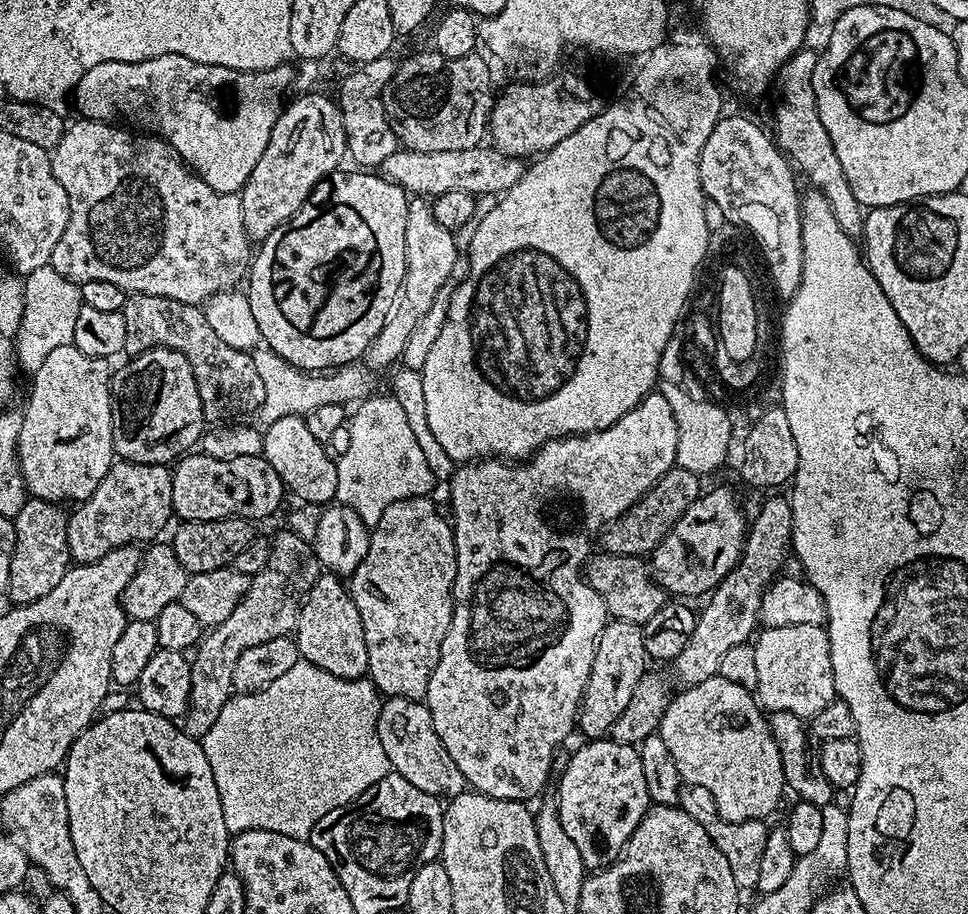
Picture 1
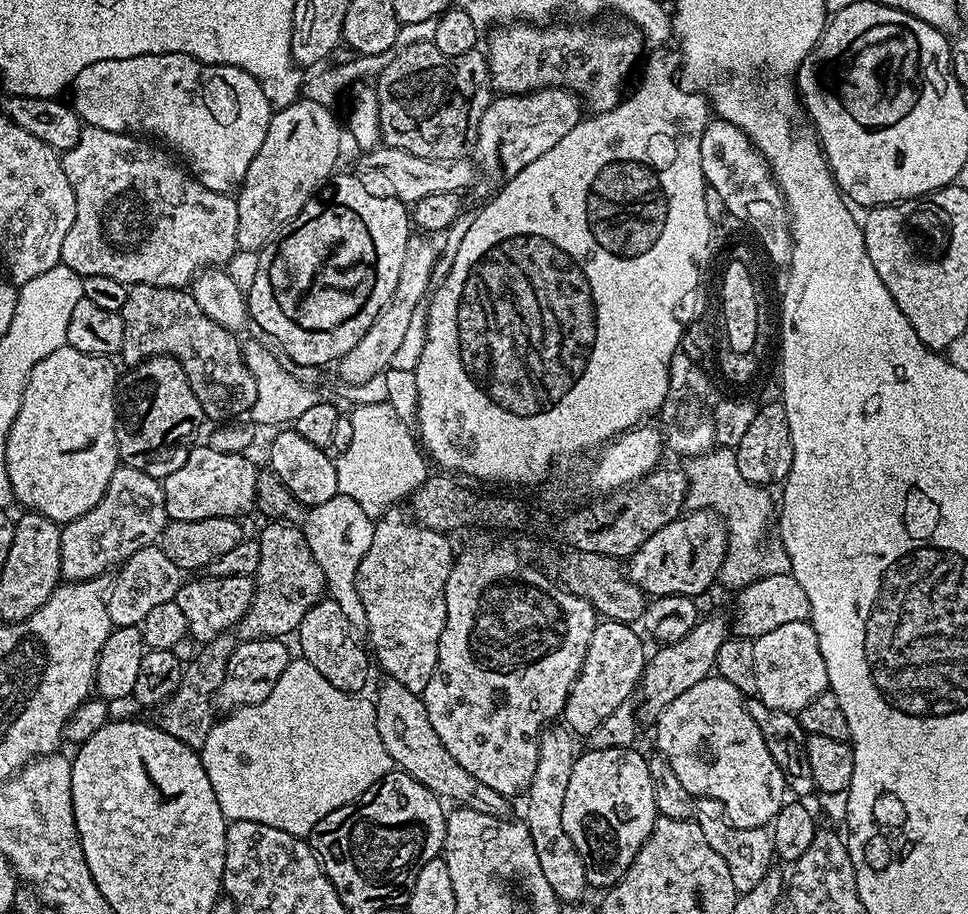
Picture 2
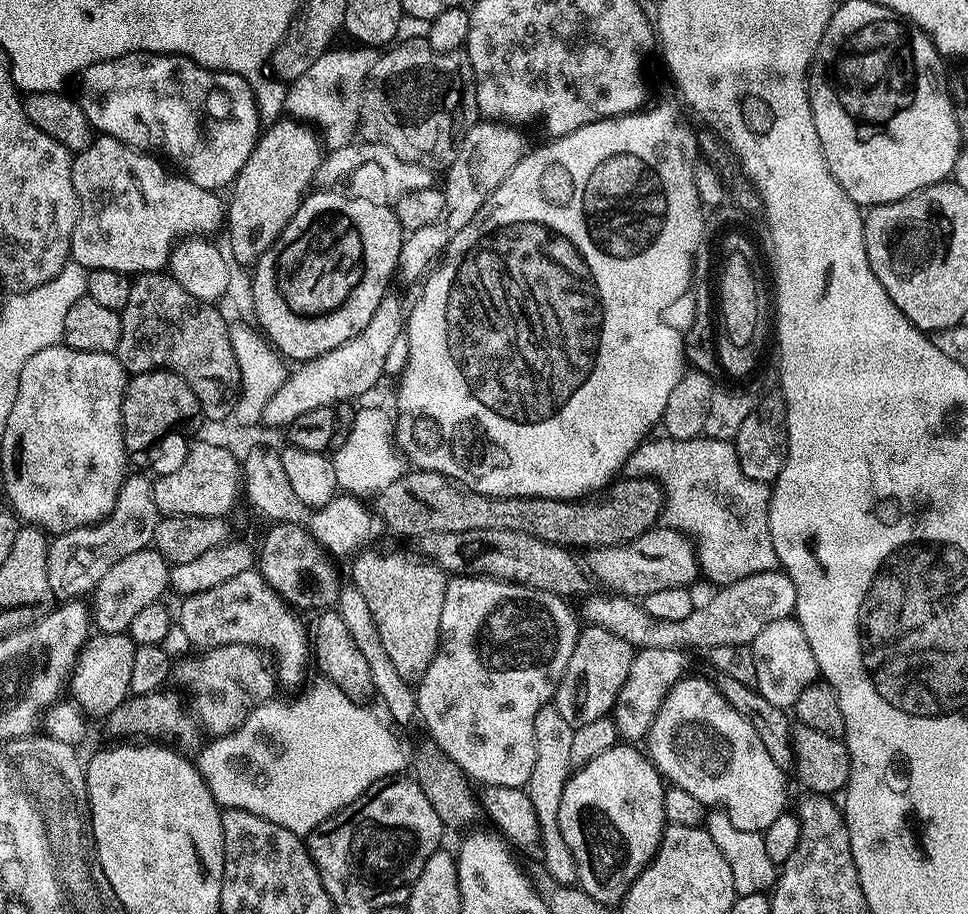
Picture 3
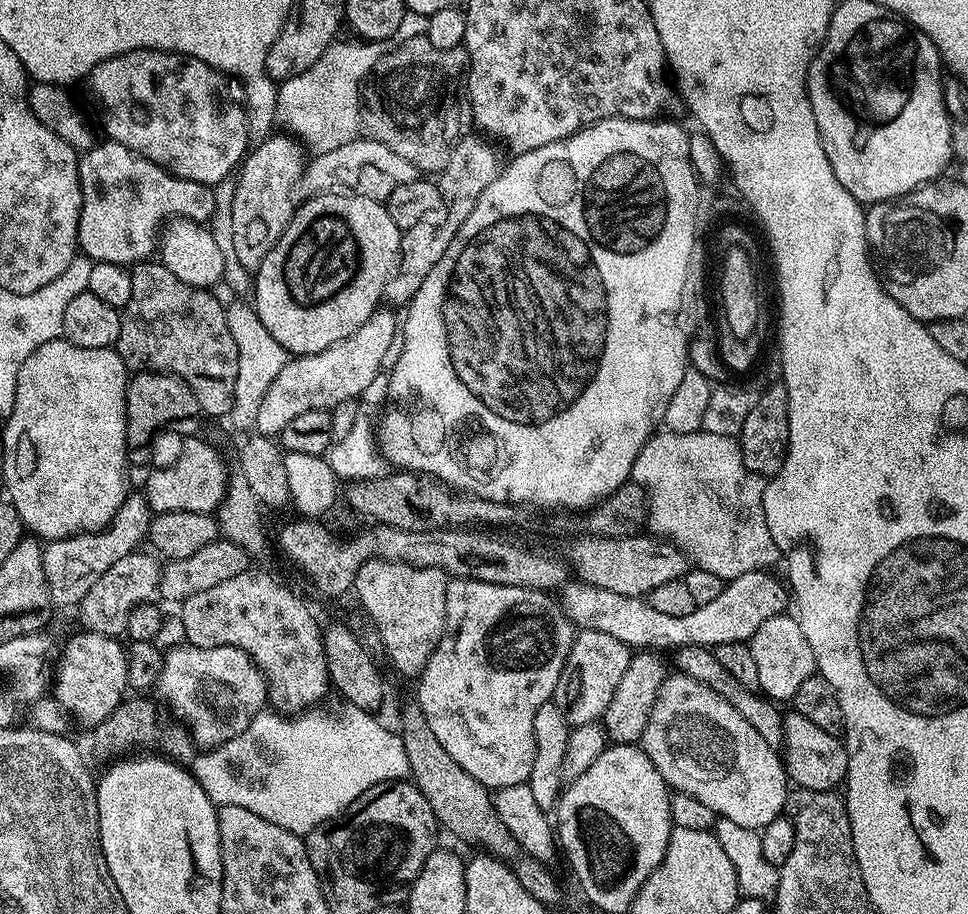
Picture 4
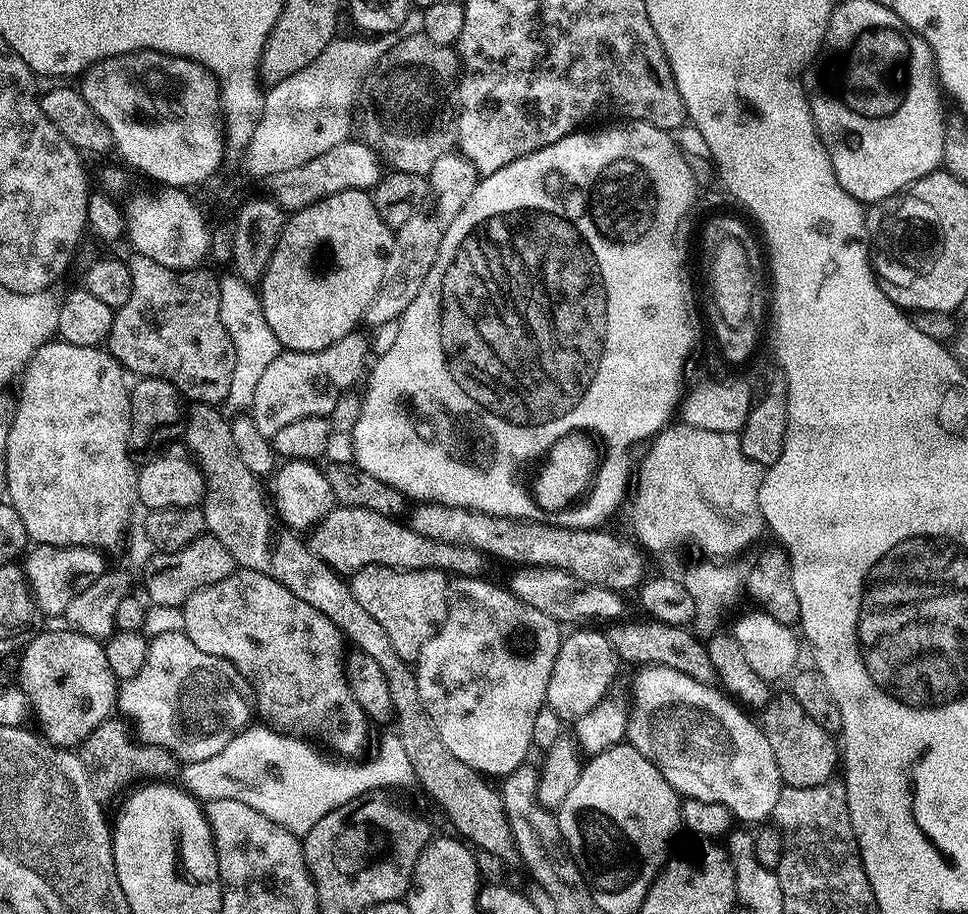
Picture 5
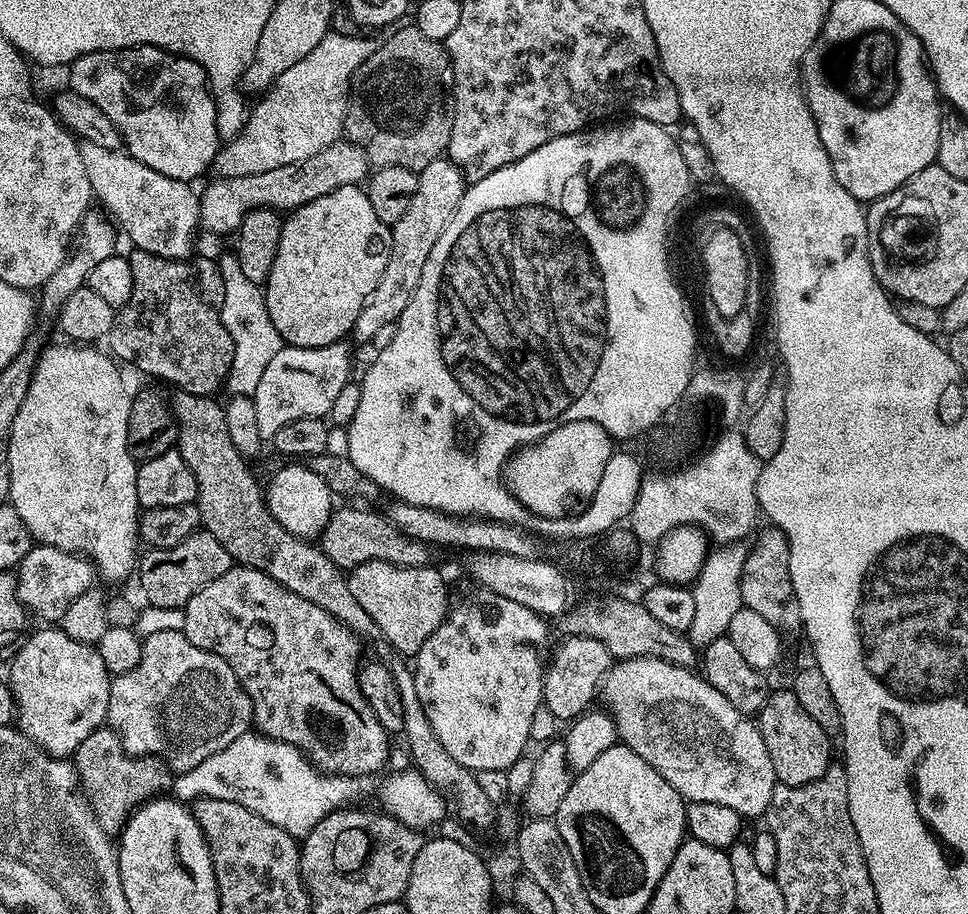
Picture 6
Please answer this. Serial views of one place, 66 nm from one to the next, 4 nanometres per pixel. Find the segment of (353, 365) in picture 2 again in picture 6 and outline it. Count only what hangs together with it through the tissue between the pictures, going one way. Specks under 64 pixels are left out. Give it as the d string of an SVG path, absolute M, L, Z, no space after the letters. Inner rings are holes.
M341 342L321 348L280 347L270 366L266 366L258 390L250 398L254 402L260 436L270 438L278 434L278 430L286 426L286 422L294 422L294 418L327 417L352 372L352 352L346 345Z

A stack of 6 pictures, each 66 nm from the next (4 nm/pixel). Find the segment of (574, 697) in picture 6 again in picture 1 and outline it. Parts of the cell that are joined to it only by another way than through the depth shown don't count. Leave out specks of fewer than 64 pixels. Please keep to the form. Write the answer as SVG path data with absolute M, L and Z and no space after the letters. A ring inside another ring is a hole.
M609 619L598 638L594 666L590 666L590 678L580 699L578 732L581 732L584 738L608 736L610 726L618 722L622 710L626 710L630 703L630 698L634 698L634 686L638 686L638 678L644 676L647 660L643 627L634 622Z

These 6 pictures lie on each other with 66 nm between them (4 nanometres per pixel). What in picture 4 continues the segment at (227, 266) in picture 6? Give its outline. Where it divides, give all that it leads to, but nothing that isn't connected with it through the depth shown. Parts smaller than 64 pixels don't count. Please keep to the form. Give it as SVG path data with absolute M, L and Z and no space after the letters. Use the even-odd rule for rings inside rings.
M229 303L226 311L230 335L234 337L234 346L238 348L238 386L234 386L234 402L226 420L236 428L251 429L258 418L258 406L266 390L270 390L270 382L278 378L278 370L282 370L286 362L286 353L283 346L272 337L270 330L262 326L251 303L232 305Z

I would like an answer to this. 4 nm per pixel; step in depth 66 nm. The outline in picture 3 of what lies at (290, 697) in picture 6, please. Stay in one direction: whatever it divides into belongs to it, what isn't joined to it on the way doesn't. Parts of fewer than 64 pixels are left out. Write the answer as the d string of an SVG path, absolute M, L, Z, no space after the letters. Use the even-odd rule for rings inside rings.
M259 571L238 574L218 586L210 586L210 590L183 597L179 602L178 624L190 638L193 649L220 648L223 644L252 644L269 653L276 652L274 658L281 673L292 672L307 660L309 663L309 629L306 624L304 628L303 622L294 616L296 614L285 607Z

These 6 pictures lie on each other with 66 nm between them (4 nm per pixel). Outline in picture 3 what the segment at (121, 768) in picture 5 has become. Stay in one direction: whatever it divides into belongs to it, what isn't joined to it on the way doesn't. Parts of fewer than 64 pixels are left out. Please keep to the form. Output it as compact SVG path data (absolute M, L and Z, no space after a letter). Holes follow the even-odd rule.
M168 691L129 695L122 706L118 706L106 717L109 734L116 736L112 738L147 738L152 742L167 744L169 748L189 758L199 756L206 743L206 733L199 719L190 711L189 705L180 701L178 693Z

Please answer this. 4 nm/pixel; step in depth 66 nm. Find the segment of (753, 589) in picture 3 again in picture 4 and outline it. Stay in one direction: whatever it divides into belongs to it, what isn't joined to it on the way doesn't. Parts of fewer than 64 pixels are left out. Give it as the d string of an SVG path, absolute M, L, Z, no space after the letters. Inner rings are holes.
M756 570L727 581L718 598L711 599L705 605L696 605L694 610L690 610L690 614L681 614L679 618L654 610L654 606L650 606L643 596L614 594L611 590L602 590L598 586L590 586L583 582L569 582L559 589L558 603L561 610L568 615L568 621L577 629L602 630L602 634L618 638L618 642L633 650L661 650L660 648L675 650L691 644L715 649L718 644L747 643L766 620L785 613L787 609L785 606L790 602L789 589L782 580L780 582L770 574L772 573L766 570Z

